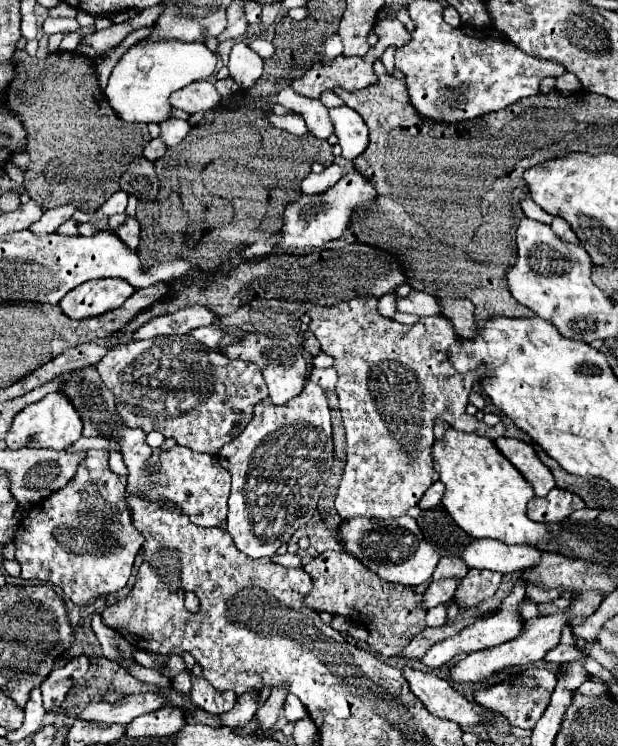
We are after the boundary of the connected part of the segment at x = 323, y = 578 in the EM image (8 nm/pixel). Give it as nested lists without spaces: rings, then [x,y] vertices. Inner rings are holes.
[[[326,550],[310,560],[304,570],[314,582],[314,588],[304,598],[306,606],[316,612],[326,610],[334,616],[342,614],[350,620],[362,622],[370,632],[368,644],[380,656],[400,654],[410,640],[426,628],[426,610],[420,606],[422,594],[414,594],[410,586],[406,588],[402,584],[386,584],[386,580],[378,580],[370,568],[344,550]]]

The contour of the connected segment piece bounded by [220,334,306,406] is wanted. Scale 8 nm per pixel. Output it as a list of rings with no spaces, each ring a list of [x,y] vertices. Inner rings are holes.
[[[246,334],[242,342],[232,344],[228,348],[220,348],[222,354],[230,356],[230,358],[242,358],[242,360],[250,360],[254,364],[258,364],[258,368],[262,370],[262,376],[266,380],[268,392],[270,392],[270,400],[274,404],[286,404],[286,400],[298,396],[298,392],[302,392],[304,384],[306,384],[306,350],[302,346],[294,346],[284,338],[268,338],[262,334]]]

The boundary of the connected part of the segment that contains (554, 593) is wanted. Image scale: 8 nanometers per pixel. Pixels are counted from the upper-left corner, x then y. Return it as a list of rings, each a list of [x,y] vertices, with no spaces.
[[[534,586],[526,588],[526,596],[536,600],[536,602],[550,602],[550,600],[560,598],[560,594],[562,594],[562,590],[540,590],[540,588],[534,588]]]

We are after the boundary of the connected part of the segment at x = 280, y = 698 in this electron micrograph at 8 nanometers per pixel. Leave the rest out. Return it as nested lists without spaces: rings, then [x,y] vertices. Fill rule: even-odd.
[[[272,688],[270,698],[268,698],[268,700],[258,708],[258,712],[256,712],[256,716],[258,716],[258,720],[260,720],[260,730],[270,730],[270,728],[276,724],[278,714],[280,714],[280,710],[282,710],[282,706],[284,706],[286,696],[288,696],[286,688]]]

